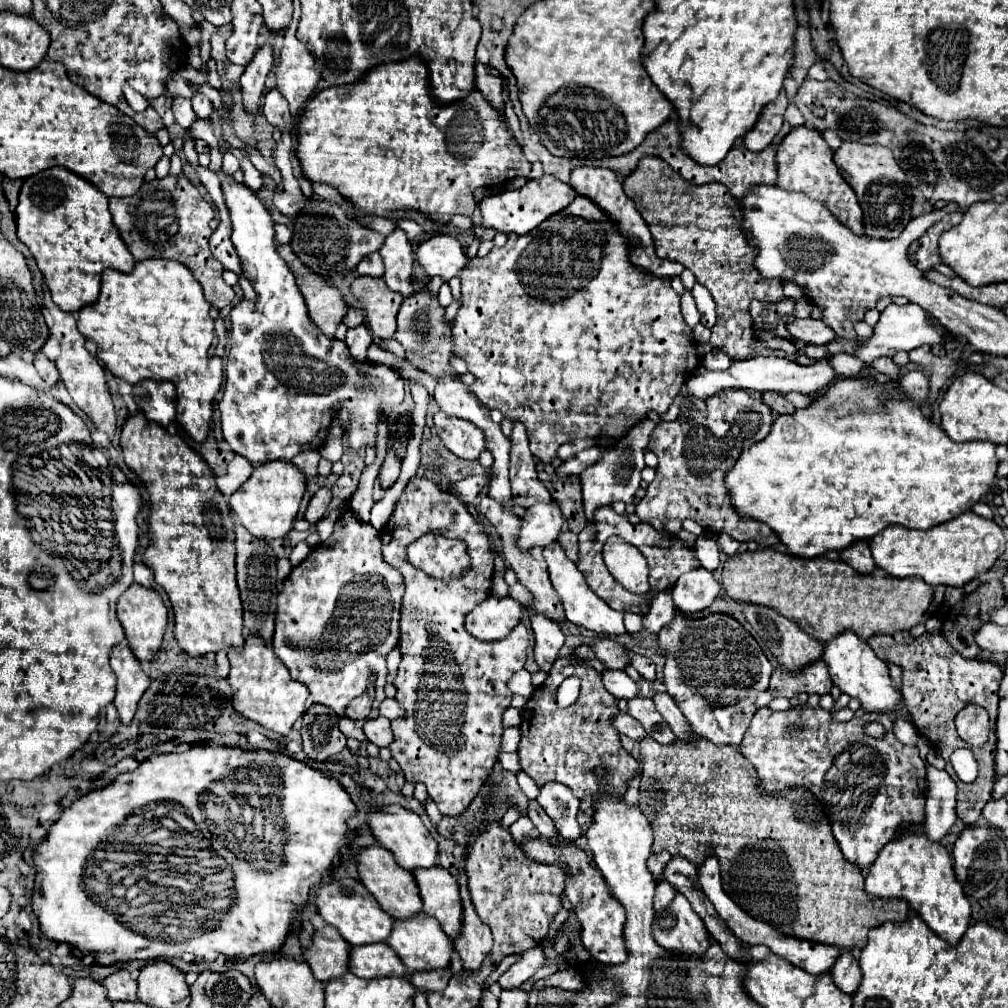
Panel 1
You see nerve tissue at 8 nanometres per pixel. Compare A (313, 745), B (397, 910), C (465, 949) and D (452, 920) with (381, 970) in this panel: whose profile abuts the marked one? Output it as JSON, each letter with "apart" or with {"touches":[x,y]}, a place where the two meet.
{"A":"apart","B":"apart","C":"apart","D":"apart"}

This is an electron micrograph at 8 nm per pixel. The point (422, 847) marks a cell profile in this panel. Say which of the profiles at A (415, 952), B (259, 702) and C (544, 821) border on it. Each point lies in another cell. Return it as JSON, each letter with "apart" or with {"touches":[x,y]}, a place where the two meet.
{"A":"apart","B":"apart","C":"apart"}

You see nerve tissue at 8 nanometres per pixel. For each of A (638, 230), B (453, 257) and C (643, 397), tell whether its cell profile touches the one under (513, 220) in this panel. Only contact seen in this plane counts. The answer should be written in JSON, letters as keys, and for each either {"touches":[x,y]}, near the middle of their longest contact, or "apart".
{"A":{"touches":[573,188]},"B":"apart","C":{"touches":[544,219]}}

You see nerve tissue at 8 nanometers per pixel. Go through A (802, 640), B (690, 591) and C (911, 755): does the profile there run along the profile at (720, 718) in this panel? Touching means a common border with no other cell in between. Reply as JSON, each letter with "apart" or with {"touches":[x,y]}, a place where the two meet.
{"A":{"touches":[761,647]},"B":{"touches":[684,614]},"C":{"touches":[747,727]}}

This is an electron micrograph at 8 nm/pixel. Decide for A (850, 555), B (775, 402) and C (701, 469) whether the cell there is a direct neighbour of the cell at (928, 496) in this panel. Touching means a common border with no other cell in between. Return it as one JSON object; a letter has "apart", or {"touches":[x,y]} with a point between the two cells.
{"A":{"touches":[853,542]},"B":{"touches":[787,413]},"C":{"touches":[730,493]}}

